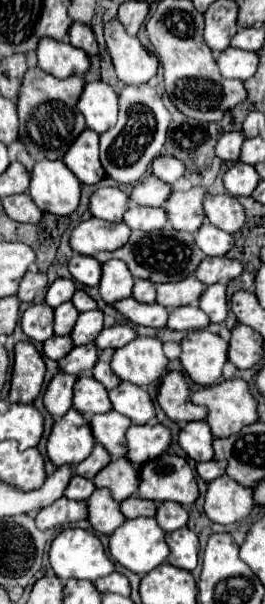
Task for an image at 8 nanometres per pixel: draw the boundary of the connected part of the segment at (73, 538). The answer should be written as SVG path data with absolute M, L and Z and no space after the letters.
M65 528L51 542L49 564L59 580L77 578L95 582L115 570L99 538L81 528Z

